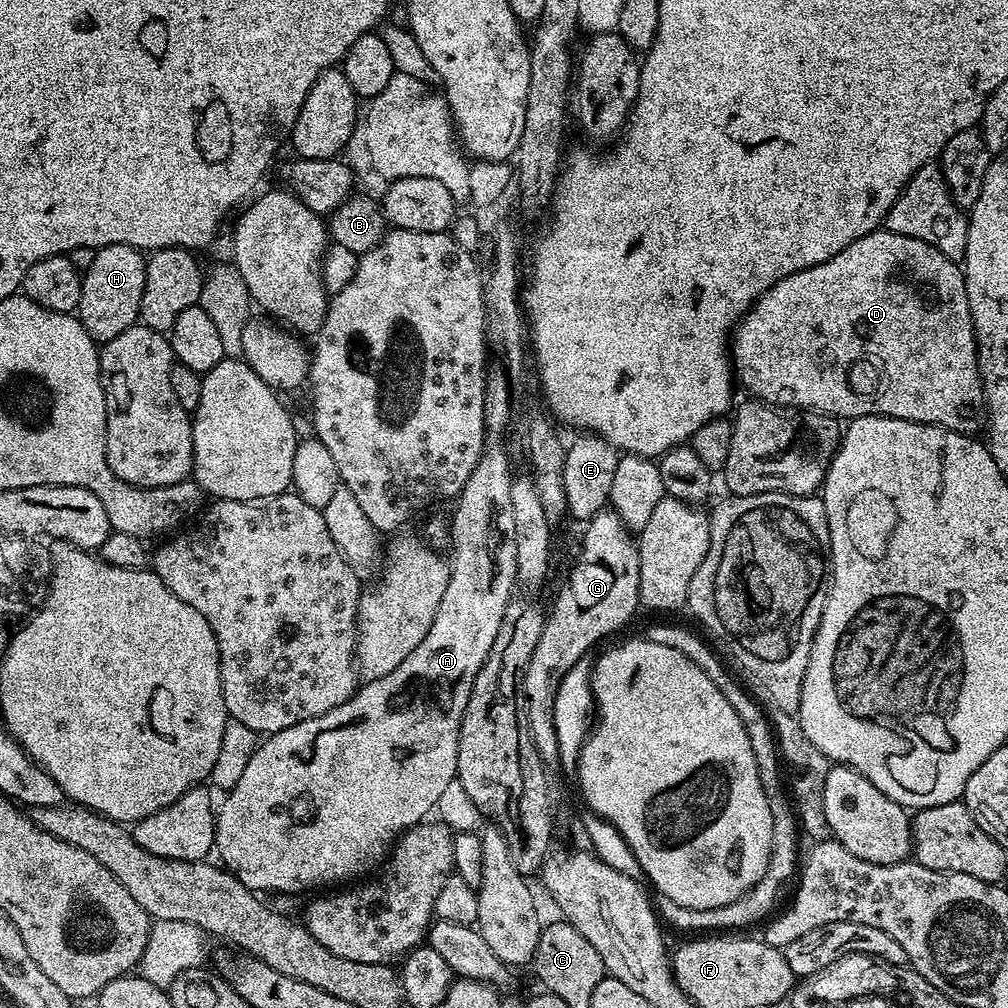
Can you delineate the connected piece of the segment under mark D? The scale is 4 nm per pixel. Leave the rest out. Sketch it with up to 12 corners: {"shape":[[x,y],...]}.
{"shape":[[877,230],[770,286],[739,387],[986,424],[964,269]]}

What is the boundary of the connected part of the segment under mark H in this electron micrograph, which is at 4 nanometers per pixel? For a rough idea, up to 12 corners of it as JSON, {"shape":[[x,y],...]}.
{"shape":[[96,249],[78,319],[97,345],[139,321],[146,256]]}

